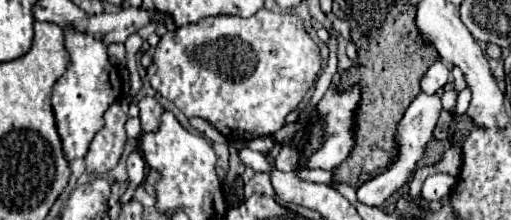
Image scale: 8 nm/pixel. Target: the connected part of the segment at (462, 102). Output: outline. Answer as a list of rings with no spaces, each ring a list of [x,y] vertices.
[[[466,88],[466,90],[462,90],[462,92],[458,94],[458,98],[456,98],[456,106],[454,106],[452,116],[462,116],[462,114],[466,112],[468,104],[470,104],[470,92],[468,92],[468,88]]]

